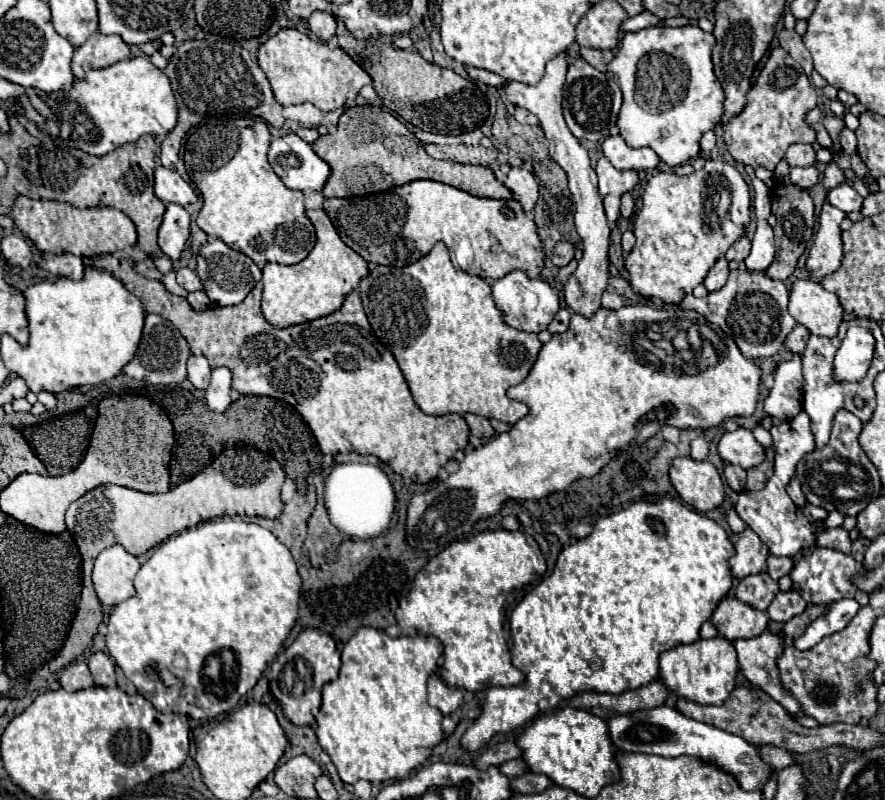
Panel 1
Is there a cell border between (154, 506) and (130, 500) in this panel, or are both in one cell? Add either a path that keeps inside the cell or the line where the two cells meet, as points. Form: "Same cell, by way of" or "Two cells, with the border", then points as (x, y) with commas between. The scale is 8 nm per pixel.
Same cell, by way of (142, 508)

